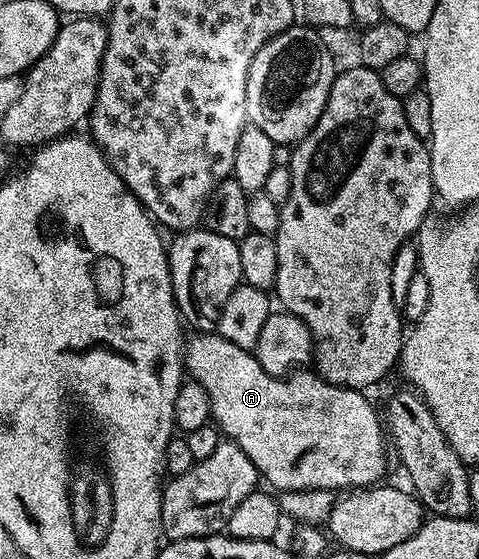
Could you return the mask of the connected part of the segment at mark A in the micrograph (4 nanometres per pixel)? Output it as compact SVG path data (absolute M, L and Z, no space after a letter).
M196 333L186 343L186 371L191 378L206 389L212 406L215 426L231 442L239 445L242 453L250 457L257 472L277 492L331 491L363 489L381 482L388 455L384 452L386 427L382 415L372 408L363 390L355 387L339 387L308 369L297 369L287 378L266 373L258 365L255 354L247 347L234 345L218 333Z

